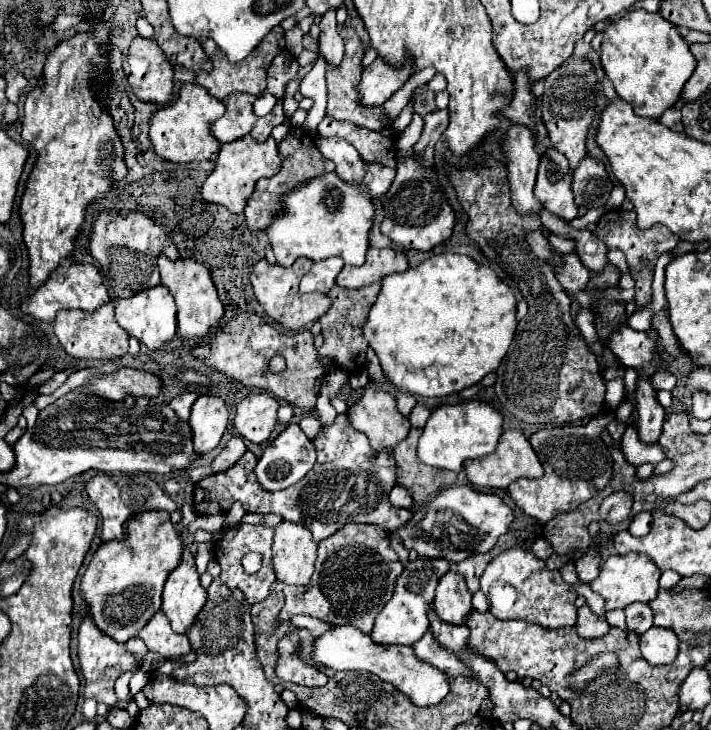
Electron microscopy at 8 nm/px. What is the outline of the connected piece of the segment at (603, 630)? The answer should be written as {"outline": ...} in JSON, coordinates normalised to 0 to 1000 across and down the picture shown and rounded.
{"outline":[[[819,830],[819,833],[813,833],[810,863],[813,863],[816,874],[844,874],[844,871],[855,868],[858,855],[852,852],[850,844],[838,844],[827,830]]]}

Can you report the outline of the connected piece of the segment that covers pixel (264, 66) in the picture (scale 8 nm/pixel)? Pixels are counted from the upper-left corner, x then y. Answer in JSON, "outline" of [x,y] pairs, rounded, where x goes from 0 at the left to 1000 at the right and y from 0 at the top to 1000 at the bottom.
{"outline":[[[388,36],[388,38],[357,66],[357,71],[354,71],[346,82],[340,82],[340,85],[335,85],[335,88],[323,88],[323,85],[318,82],[318,77],[312,74],[312,68],[295,63],[295,55],[290,55],[284,63],[287,63],[287,71],[293,74],[293,79],[298,82],[301,96],[295,96],[295,99],[281,99],[281,101],[276,104],[276,115],[281,115],[284,121],[290,121],[290,123],[293,123],[301,134],[307,134],[307,137],[318,137],[323,126],[346,126],[346,129],[366,132],[366,129],[374,123],[374,96],[377,96],[377,90],[383,88],[385,77],[391,77],[391,74],[399,68],[399,41],[397,41],[394,36]]]}

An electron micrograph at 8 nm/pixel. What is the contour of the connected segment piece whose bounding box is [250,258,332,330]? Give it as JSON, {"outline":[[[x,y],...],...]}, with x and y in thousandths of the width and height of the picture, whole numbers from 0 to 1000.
{"outline":[[[371,353],[357,364],[357,373],[352,378],[354,392],[357,392],[357,403],[363,408],[363,414],[371,419],[374,430],[380,436],[385,436],[388,441],[394,441],[399,449],[408,452],[422,452],[439,441],[444,441],[456,427],[461,427],[461,422],[467,419],[467,411],[459,403],[425,403],[422,400],[422,381],[439,367],[439,356],[433,353],[419,353],[408,367],[391,364],[391,362],[380,362]]]}

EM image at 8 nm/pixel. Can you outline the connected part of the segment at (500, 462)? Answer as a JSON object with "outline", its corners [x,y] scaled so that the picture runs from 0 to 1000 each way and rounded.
{"outline":[[[714,589],[714,592],[706,595],[703,608],[700,608],[700,614],[698,614],[695,622],[653,633],[653,647],[655,647],[655,655],[661,658],[664,666],[675,666],[675,668],[706,668],[709,671],[717,660],[723,660],[731,652],[759,655],[762,638],[759,638],[759,633],[754,627],[754,622],[751,622],[743,600],[731,589]]]}

